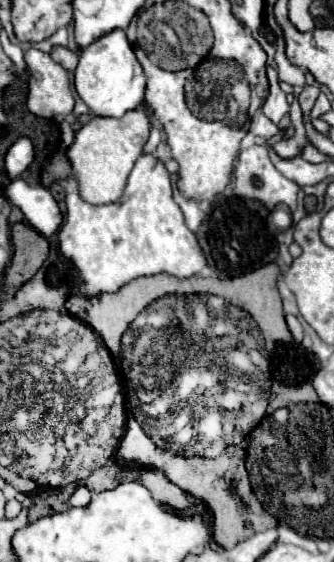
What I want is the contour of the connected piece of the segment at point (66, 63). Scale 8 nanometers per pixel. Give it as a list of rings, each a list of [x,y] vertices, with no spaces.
[[[58,50],[58,56],[51,56],[55,63],[63,65],[67,71],[77,69],[77,53],[71,50]]]

